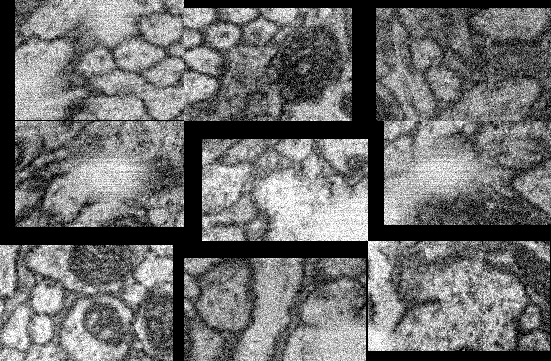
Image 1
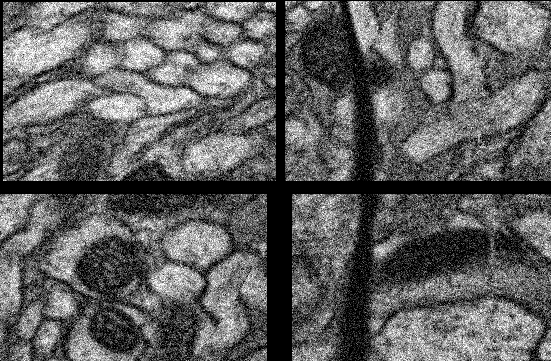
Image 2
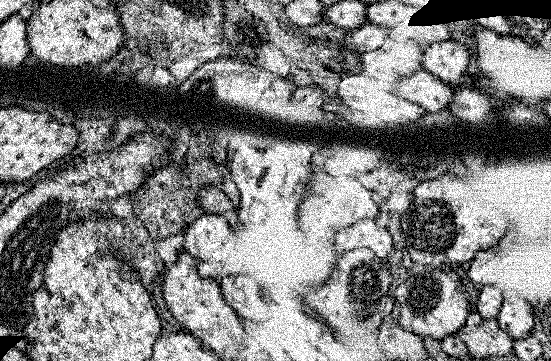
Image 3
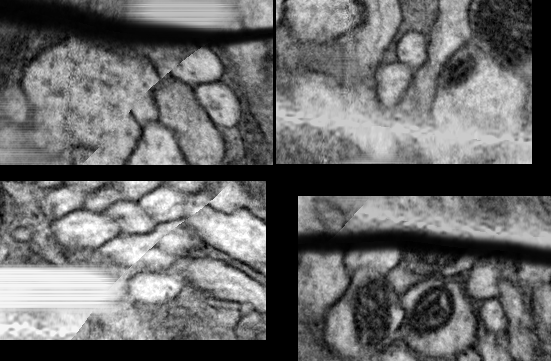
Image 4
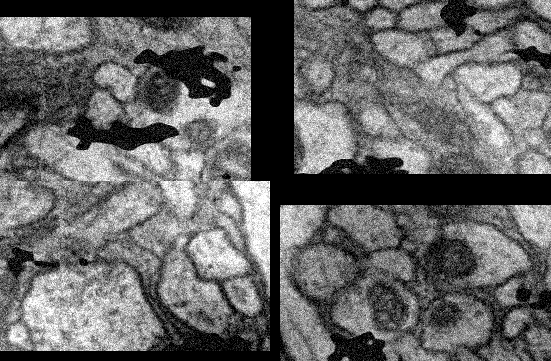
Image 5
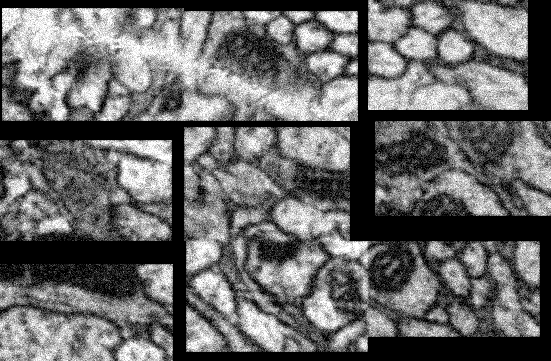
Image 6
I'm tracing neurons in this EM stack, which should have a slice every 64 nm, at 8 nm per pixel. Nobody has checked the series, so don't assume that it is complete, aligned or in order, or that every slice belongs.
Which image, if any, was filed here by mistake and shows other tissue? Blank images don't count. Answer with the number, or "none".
none

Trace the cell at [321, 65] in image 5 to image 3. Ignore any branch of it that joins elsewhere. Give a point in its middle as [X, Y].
[307, 100]

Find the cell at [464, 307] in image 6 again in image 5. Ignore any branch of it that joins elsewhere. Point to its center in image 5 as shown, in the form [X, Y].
[501, 353]

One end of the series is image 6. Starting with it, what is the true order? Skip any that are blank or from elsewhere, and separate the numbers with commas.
6, 2, 4, 1, 3, 5

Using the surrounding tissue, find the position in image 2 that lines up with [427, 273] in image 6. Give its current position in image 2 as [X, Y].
[79, 334]

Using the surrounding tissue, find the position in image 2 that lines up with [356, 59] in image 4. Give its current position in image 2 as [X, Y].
[473, 66]

